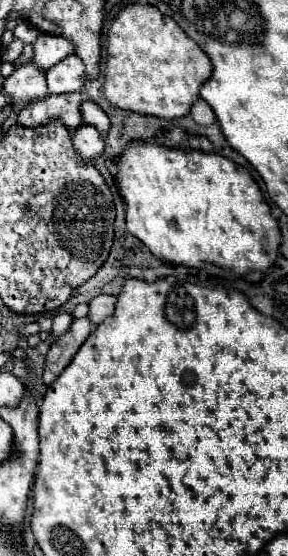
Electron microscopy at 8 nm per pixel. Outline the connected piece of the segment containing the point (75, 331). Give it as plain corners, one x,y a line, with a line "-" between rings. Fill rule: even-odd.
86,317
76,319
70,325
70,329
50,345
50,349
44,355
44,385
50,385
58,379
58,375
66,369
66,365
72,361
72,357
78,353
78,349
84,345
84,341
90,337
94,329
96,327

